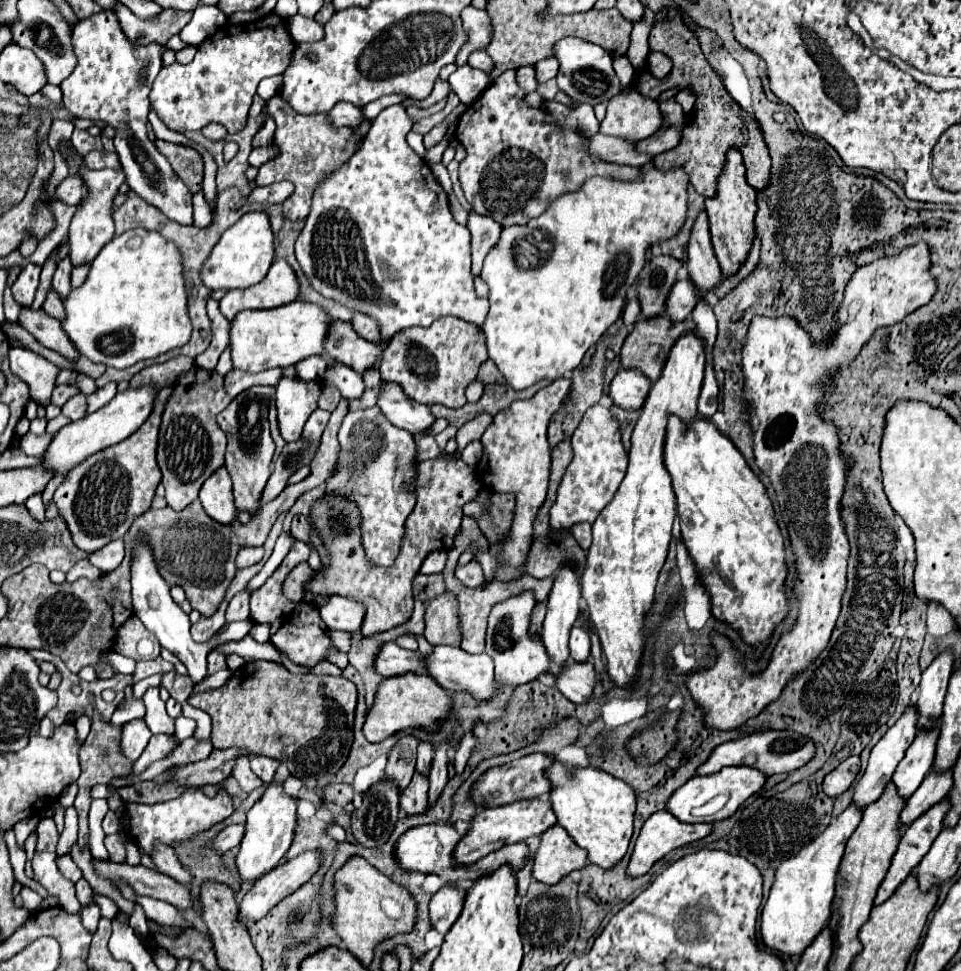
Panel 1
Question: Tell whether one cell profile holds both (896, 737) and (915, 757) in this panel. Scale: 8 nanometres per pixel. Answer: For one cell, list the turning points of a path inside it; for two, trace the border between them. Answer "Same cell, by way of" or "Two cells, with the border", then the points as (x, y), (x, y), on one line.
Two cells, with the border (891, 782), (891, 777), (897, 770), (897, 765), (905, 757), (907, 749), (913, 744), (917, 735)

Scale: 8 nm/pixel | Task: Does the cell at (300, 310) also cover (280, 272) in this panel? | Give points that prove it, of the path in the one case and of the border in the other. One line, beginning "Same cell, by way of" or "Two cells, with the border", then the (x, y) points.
Two cells, with the border (231, 322), (240, 312), (245, 312), (246, 310), (281, 308), (298, 300)

